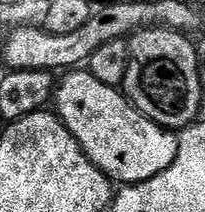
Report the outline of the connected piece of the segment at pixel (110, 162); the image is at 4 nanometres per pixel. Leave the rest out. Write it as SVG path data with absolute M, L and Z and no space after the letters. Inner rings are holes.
M85 68L70 69L60 77L55 86L55 113L91 164L104 172L110 182L134 186L167 172L175 164L179 156L178 135L143 116L118 87L99 84Z

